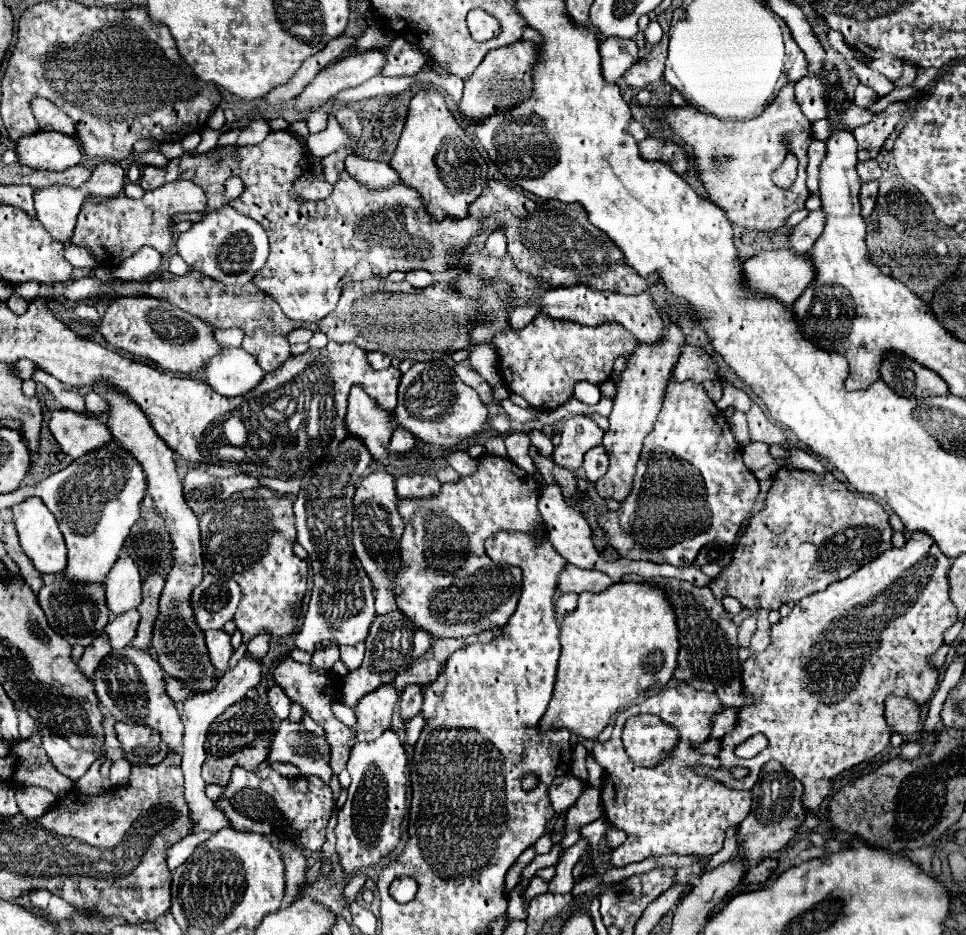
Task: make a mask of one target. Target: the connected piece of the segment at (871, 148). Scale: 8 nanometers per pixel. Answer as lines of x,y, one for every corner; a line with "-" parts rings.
880,112
871,122
854,130
853,135
858,144
858,160
875,159
898,124
898,116
904,112

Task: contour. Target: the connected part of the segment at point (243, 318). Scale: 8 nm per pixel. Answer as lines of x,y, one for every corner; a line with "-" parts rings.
188,270
184,276
176,276
172,272
160,272
150,278
148,284
142,286
142,292
160,300
168,300
170,304
186,310
192,316
198,316
212,328
240,328
244,330
244,350
252,352
262,366
264,372
274,372
284,360
288,360
290,344
287,340
288,332
296,328
314,328
303,322
288,320
276,300
268,296
266,292
260,292
254,282
248,282
240,288
236,286
224,286
202,272

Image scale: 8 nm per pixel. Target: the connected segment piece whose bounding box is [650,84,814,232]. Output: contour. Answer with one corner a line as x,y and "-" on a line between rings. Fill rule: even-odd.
786,84
776,100
758,118
748,122
722,122
714,116
696,112
690,104
656,106
650,110
650,118
656,120
658,128
676,132
682,142
692,148
696,176
706,188
706,198
720,206
732,224
756,232
774,232
786,224
792,212
804,208
804,202
810,196
806,188
808,146
814,136
812,124
794,100
794,84
-
788,152
798,156
798,178
788,190
780,190
770,180
770,174
784,162

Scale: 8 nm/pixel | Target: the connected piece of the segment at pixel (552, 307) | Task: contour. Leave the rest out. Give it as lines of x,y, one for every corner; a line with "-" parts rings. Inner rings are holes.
576,284
576,286
568,286
568,288
554,288
542,296
534,296
534,300
542,302
540,312
544,312
548,316
572,320
572,322
578,322
584,326
600,326
606,322
618,322
626,330
630,330
638,338
638,342
654,344
664,332
664,322
662,322
658,310
654,308
652,296
648,292
624,296
624,294
600,292
600,290
592,290
584,284

